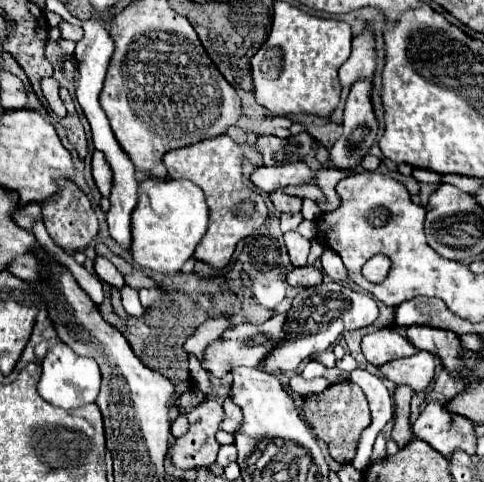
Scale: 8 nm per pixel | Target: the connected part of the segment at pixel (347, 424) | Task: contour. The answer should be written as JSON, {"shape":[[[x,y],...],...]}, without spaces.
{"shape":[[[349,380],[333,384],[319,394],[309,394],[303,400],[301,414],[305,422],[313,428],[315,436],[321,438],[329,446],[331,458],[339,464],[349,464],[355,458],[361,432],[371,424],[371,410],[369,410],[367,398],[363,390]]]}

